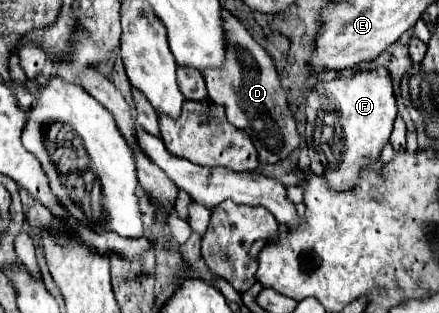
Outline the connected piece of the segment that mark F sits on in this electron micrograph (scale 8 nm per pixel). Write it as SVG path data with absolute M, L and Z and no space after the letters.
M384 66L360 72L342 72L334 80L320 80L306 98L306 144L310 170L314 174L322 174L332 190L340 192L354 188L360 176L360 166L380 158L380 150L392 134L394 118L396 98L390 74Z

